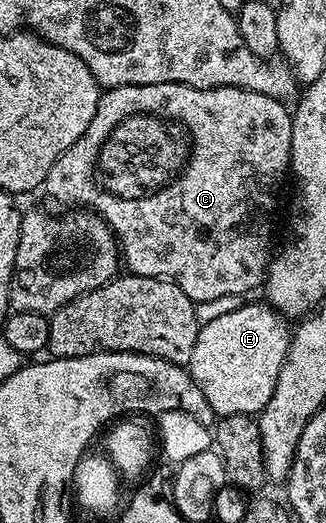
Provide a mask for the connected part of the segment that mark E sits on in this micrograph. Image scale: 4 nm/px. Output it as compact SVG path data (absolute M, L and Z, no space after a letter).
M244 303L229 315L220 315L213 323L199 326L197 343L189 362L191 378L201 387L205 399L219 417L238 413L258 415L269 403L277 387L281 367L291 348L292 330L288 322L266 304Z

